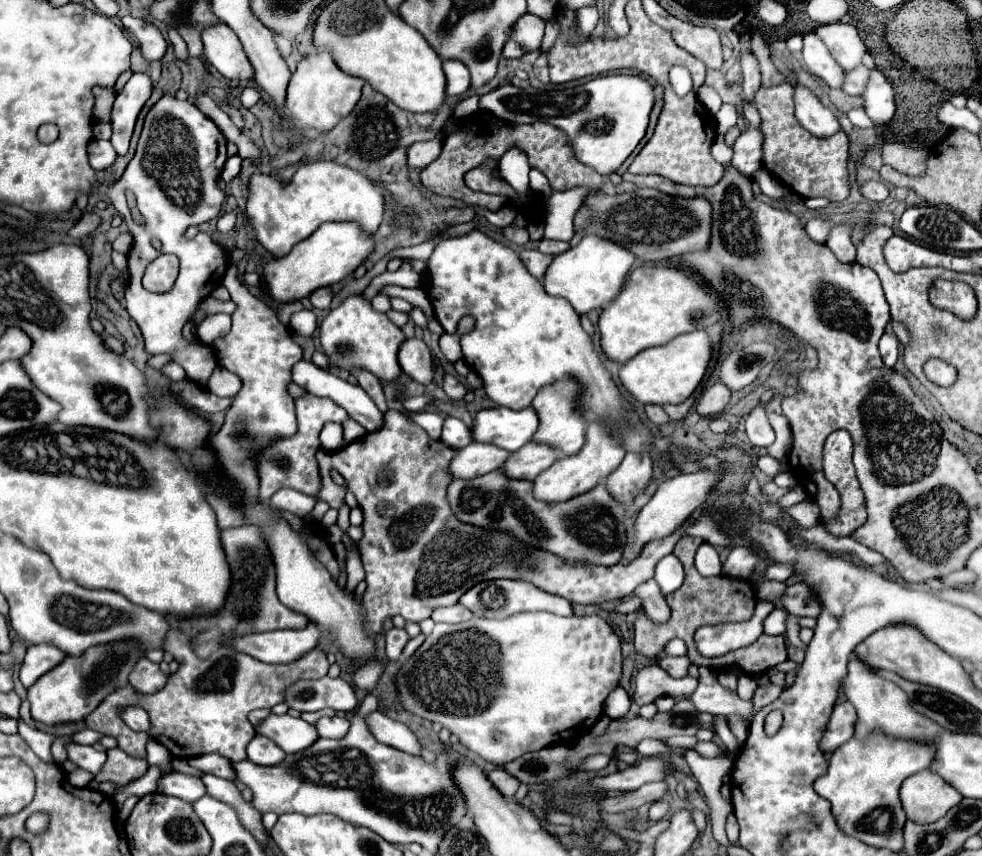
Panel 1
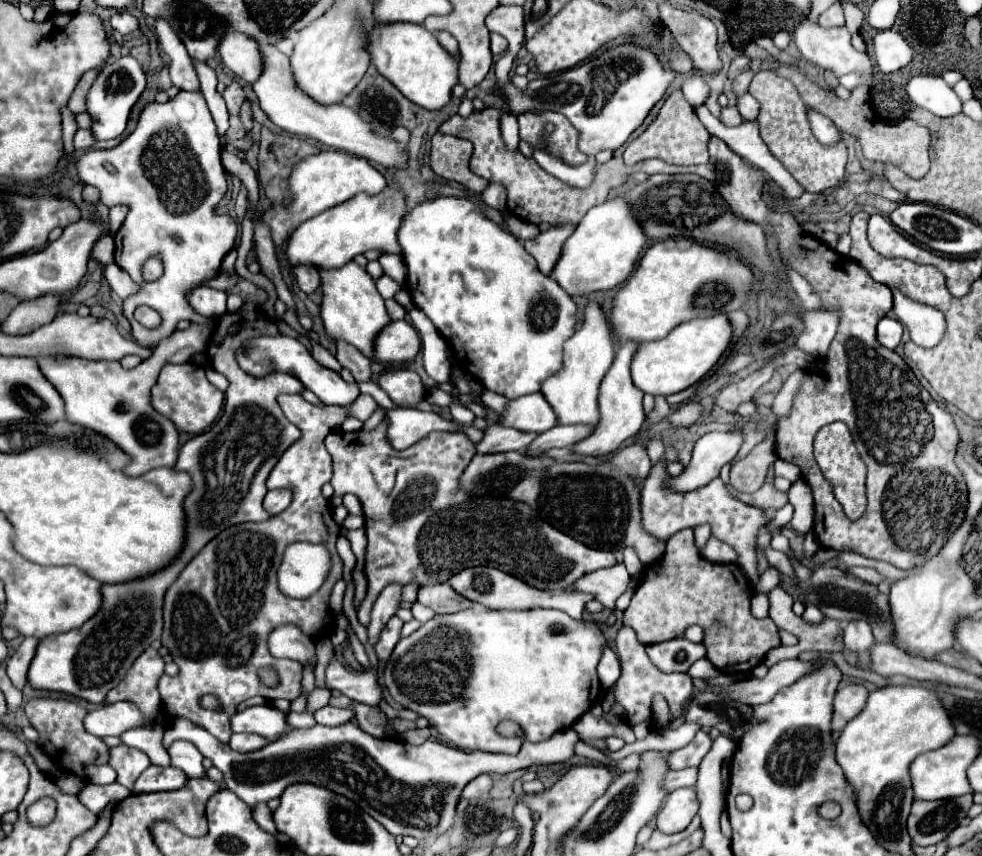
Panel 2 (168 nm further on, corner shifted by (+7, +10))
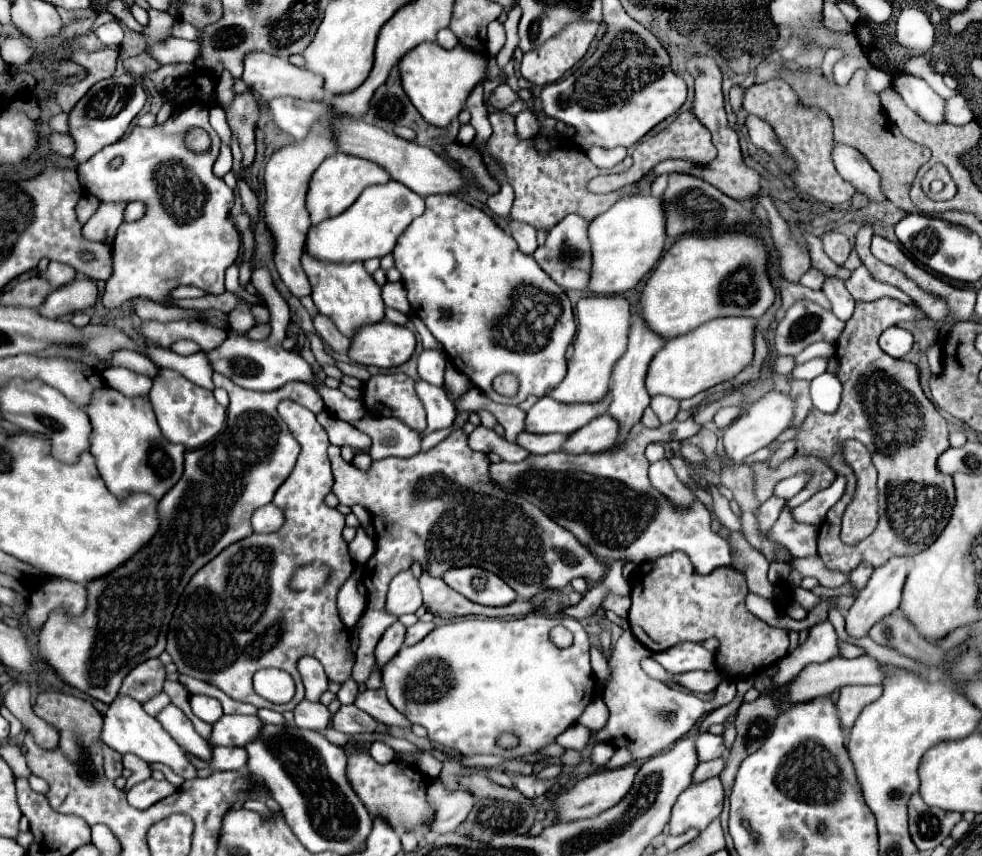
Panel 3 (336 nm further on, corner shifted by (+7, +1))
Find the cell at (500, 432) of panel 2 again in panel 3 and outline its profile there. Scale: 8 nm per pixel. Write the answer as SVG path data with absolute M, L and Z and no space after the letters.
M520 433L516 443L534 453L534 455L546 455L546 453L552 453L552 451L560 451L560 445L564 443L564 437L566 435L534 435L534 433Z

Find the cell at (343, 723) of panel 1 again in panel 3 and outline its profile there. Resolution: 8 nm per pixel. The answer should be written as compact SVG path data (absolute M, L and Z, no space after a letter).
M342 705L332 719L332 727L340 733L346 733L346 735L374 733L376 725L378 723L368 713L360 711L356 705Z

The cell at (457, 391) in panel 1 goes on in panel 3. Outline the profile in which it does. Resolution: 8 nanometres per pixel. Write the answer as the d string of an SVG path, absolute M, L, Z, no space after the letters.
M426 349L420 353L418 357L418 375L420 379L436 385L436 387L442 387L444 383L444 369L446 369L446 355L438 349Z

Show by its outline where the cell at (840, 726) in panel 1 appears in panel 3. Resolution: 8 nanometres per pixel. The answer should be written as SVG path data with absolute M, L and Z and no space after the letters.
M864 685L864 687L844 687L840 689L840 697L836 701L838 713L840 713L840 723L844 729L850 729L860 715L862 707L876 701L882 695L880 685Z

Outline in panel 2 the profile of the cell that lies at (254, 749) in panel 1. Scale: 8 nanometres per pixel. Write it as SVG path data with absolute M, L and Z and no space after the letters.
M232 734L228 740L228 746L236 752L252 752L264 748L268 742L262 736L256 734Z

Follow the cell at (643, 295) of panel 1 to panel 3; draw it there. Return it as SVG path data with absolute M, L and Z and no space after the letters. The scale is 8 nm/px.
M684 235L660 257L658 267L652 269L640 293L638 313L662 339L684 335L718 317L758 319L774 303L766 261L768 255L762 241L750 235L722 235L720 239Z

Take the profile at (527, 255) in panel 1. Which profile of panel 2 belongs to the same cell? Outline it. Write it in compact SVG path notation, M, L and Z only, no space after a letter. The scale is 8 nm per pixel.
M572 222L554 224L546 232L540 232L536 238L532 238L524 244L526 250L536 258L542 274L546 274L546 276L552 274L556 262L560 260L560 250L574 230L576 230L576 224L572 224Z

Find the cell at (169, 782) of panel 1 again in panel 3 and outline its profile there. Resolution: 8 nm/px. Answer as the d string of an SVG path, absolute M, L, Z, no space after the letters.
M146 779L142 783L136 783L130 791L128 791L128 803L136 809L148 809L150 805L154 805L156 801L176 793L178 787L174 787L170 781L156 781L156 779Z

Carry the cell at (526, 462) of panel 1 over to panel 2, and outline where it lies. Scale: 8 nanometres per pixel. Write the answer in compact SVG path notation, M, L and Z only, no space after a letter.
M554 426L548 432L542 432L526 450L528 456L540 456L548 448L570 448L580 438L586 438L592 432L592 426Z

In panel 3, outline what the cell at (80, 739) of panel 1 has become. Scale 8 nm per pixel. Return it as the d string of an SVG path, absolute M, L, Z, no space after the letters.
M118 695L116 701L110 703L110 707L104 715L104 725L102 725L100 739L102 739L102 743L106 743L110 749L114 749L118 753L134 753L134 755L142 757L148 763L168 765L176 775L180 775L184 779L194 779L196 777L196 767L190 763L184 749L164 731L160 721L150 717L142 709L142 705L132 697Z

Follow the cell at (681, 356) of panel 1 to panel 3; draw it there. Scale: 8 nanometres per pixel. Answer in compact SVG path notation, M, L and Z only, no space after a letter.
M724 317L708 321L694 331L674 337L654 355L646 375L646 391L650 397L666 395L672 399L688 399L740 373L754 355L754 319Z

